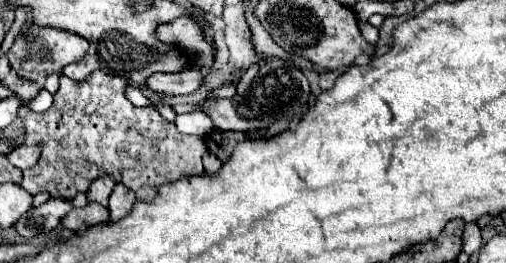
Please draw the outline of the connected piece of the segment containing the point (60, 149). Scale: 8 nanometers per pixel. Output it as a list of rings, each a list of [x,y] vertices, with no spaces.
[[[95,71],[87,81],[73,81],[73,79],[65,77],[65,75],[61,75],[59,91],[53,95],[55,101],[53,101],[53,105],[51,105],[45,113],[33,113],[29,107],[19,107],[19,113],[17,113],[17,115],[19,115],[19,119],[23,121],[23,131],[25,131],[25,133],[23,133],[23,143],[25,143],[25,145],[39,145],[39,147],[41,147],[41,157],[39,157],[37,165],[31,167],[31,169],[25,169],[25,171],[23,171],[23,189],[25,189],[27,193],[31,193],[31,195],[37,195],[37,193],[49,193],[49,195],[55,197],[55,199],[71,199],[75,193],[87,193],[89,185],[91,185],[95,179],[99,179],[101,175],[111,175],[117,183],[121,181],[127,189],[135,191],[135,195],[137,195],[139,199],[143,199],[143,201],[153,201],[153,199],[157,197],[157,189],[159,189],[161,185],[165,185],[165,183],[175,183],[175,181],[179,181],[179,179],[183,179],[183,177],[203,175],[203,163],[201,163],[201,157],[203,157],[203,153],[207,151],[205,141],[203,141],[201,137],[197,137],[197,135],[185,135],[185,139],[183,139],[183,135],[177,131],[175,123],[165,121],[153,105],[147,105],[147,107],[135,107],[135,105],[125,97],[125,89],[127,89],[127,85],[129,85],[127,79],[119,79],[119,77],[115,77],[115,75],[107,75],[107,73],[103,73],[103,71]]]

